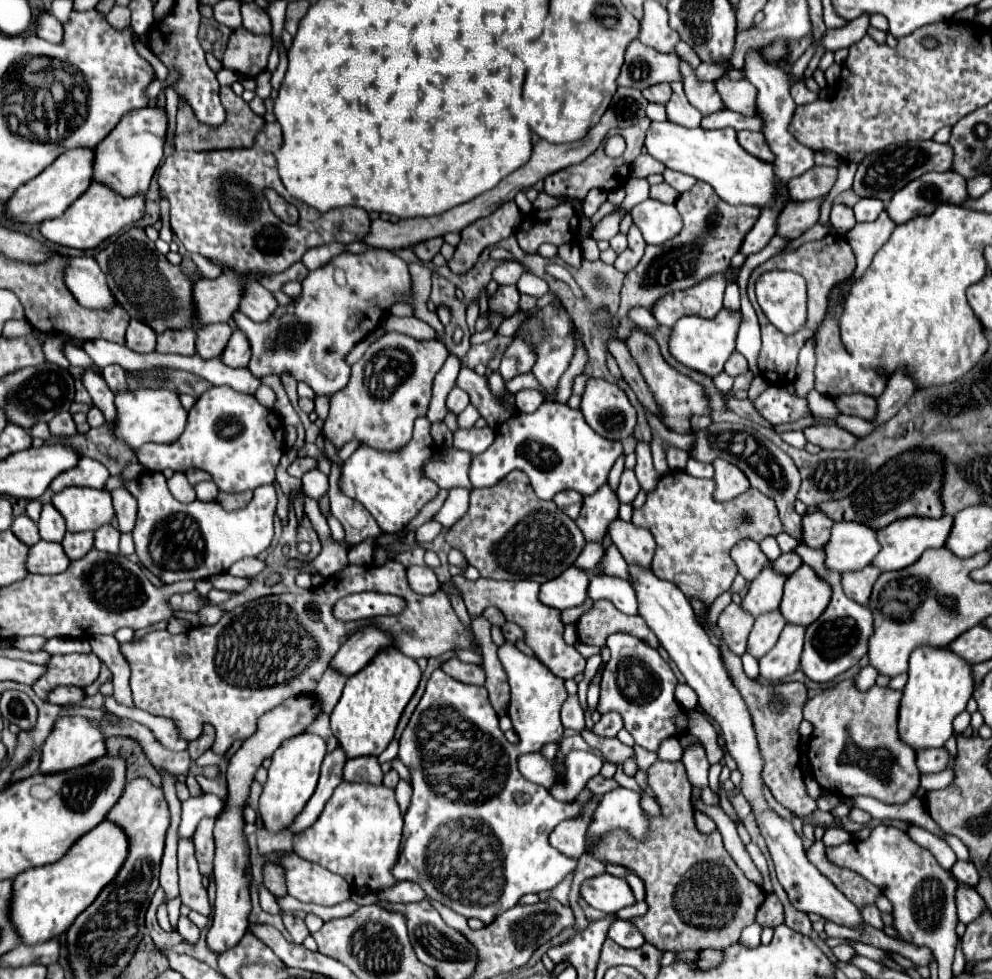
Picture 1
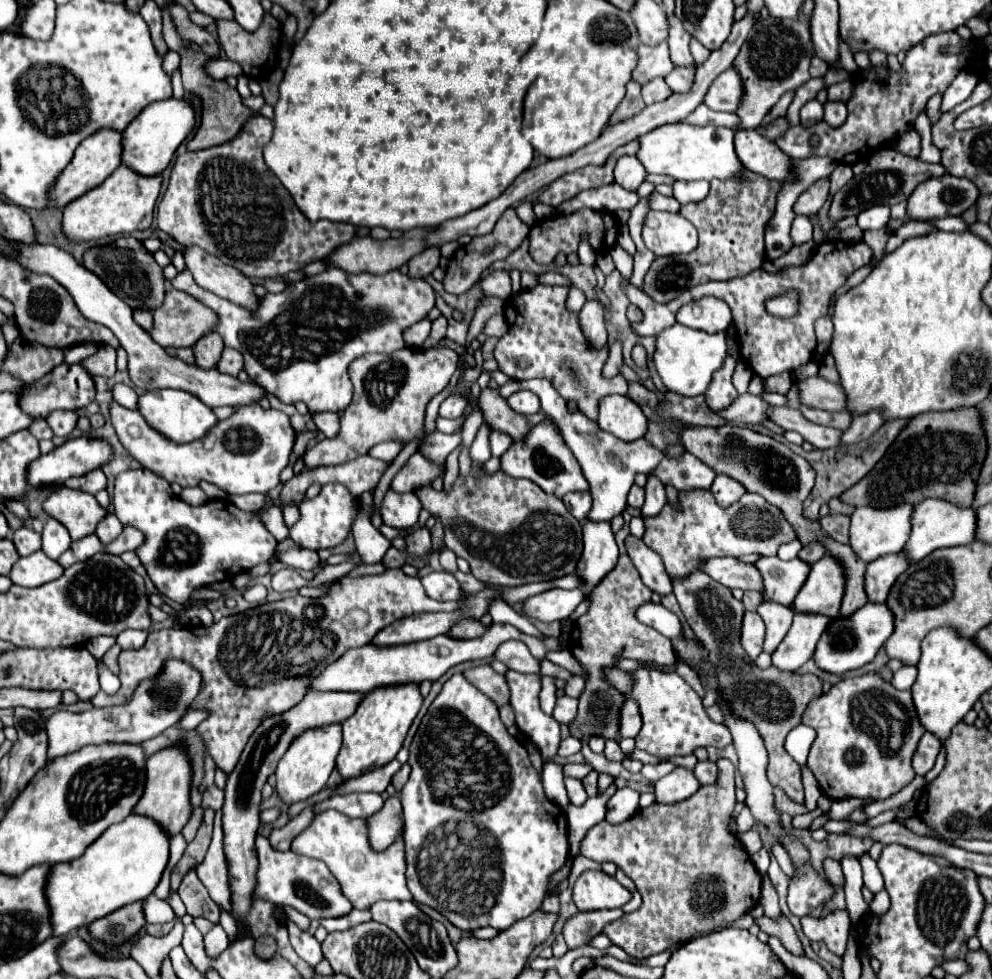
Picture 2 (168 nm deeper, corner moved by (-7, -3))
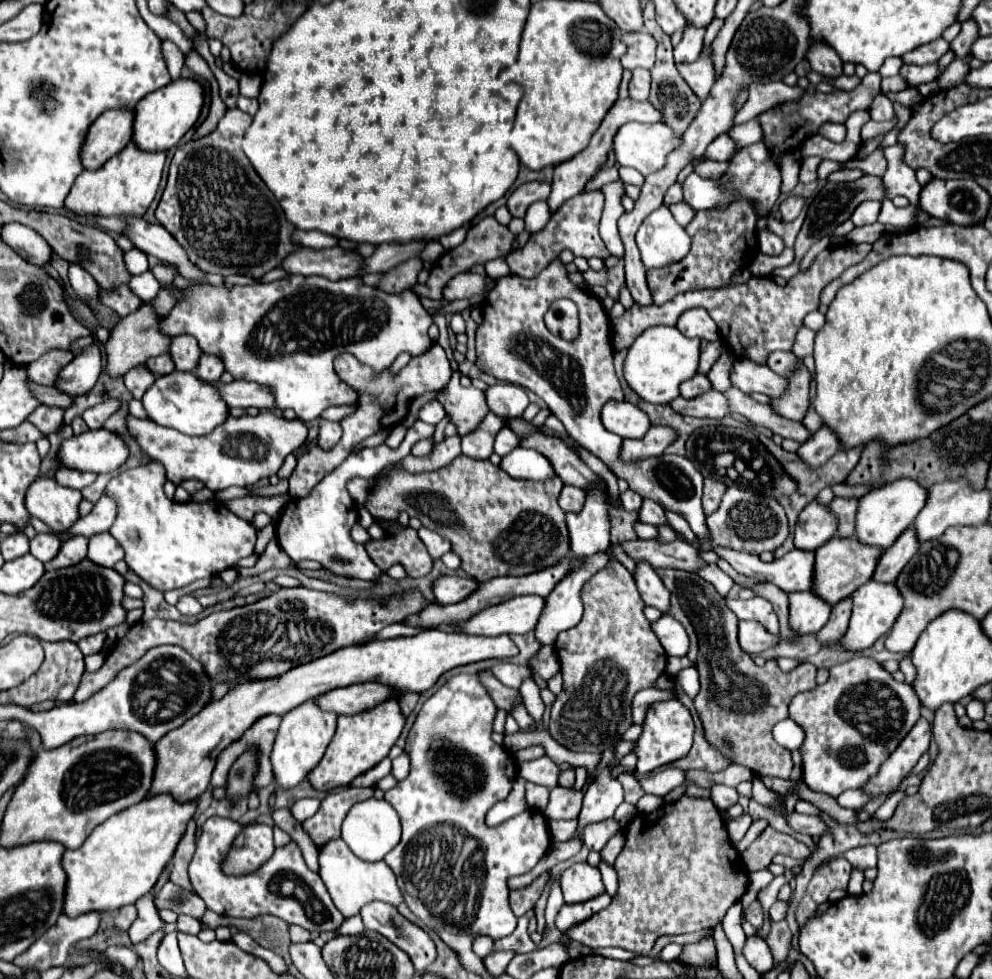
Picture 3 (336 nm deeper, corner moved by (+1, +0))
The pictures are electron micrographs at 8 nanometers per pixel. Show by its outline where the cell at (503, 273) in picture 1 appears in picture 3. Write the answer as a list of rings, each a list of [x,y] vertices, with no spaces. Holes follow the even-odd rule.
[[[461,273],[455,275],[443,289],[443,299],[455,301],[455,299],[471,299],[475,295],[485,295],[489,291],[489,277],[483,273]]]

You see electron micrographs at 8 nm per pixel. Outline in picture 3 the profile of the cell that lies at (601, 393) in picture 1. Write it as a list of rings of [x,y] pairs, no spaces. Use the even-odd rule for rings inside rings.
[[[615,399],[603,405],[601,421],[607,431],[623,439],[639,439],[651,427],[649,417],[637,405],[629,401],[615,401]]]

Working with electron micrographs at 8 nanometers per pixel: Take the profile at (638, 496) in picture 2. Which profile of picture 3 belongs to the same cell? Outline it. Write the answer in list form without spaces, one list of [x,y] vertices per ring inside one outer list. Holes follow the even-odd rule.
[[[627,489],[625,493],[621,493],[621,505],[623,505],[623,509],[627,509],[627,511],[637,511],[639,507],[641,507],[641,495],[637,495],[637,493],[633,493],[631,489]]]

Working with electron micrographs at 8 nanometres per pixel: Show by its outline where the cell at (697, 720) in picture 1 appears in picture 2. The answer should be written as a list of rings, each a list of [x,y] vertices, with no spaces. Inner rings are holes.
[[[717,760],[717,766],[719,780],[711,786],[701,786],[691,798],[677,804],[651,804],[625,820],[625,824],[613,826],[603,820],[595,824],[581,842],[581,856],[595,862],[613,862],[635,882],[637,890],[641,892],[643,902],[637,912],[625,914],[621,920],[615,920],[603,928],[603,934],[633,958],[649,958],[695,932],[707,932],[713,926],[729,924],[759,902],[761,874],[753,866],[737,836],[729,832],[729,816],[735,808],[735,766],[729,760]]]

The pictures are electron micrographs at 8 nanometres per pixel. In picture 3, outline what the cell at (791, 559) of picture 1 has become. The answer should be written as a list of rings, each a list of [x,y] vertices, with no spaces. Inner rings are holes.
[[[811,501],[799,515],[795,525],[795,547],[803,551],[815,551],[837,533],[837,519],[829,513],[829,507]]]

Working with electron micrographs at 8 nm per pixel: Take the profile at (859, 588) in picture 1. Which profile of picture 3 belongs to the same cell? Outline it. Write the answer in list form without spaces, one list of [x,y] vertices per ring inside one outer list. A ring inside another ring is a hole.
[[[905,529],[899,539],[881,553],[875,573],[871,579],[879,581],[879,583],[893,583],[897,579],[897,573],[901,573],[901,569],[909,563],[909,559],[917,553],[919,549],[919,541],[917,537],[913,537],[913,529]]]

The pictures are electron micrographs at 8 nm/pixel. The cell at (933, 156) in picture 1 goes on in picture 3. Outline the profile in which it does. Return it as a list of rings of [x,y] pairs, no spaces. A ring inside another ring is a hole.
[[[863,175],[863,177],[859,177],[857,181],[851,181],[851,183],[825,183],[825,187],[817,193],[817,199],[813,197],[813,201],[809,205],[809,211],[807,211],[807,217],[805,217],[805,223],[803,223],[803,227],[801,227],[801,231],[797,235],[795,261],[787,267],[775,269],[770,274],[770,277],[781,276],[789,280],[794,275],[797,275],[799,273],[799,265],[801,265],[801,261],[803,261],[803,257],[805,257],[805,253],[809,251],[811,245],[815,245],[821,237],[829,235],[839,223],[847,221],[859,203],[863,203],[865,199],[883,201],[885,193],[887,193],[887,189],[883,185],[883,179],[875,177],[875,175]]]

